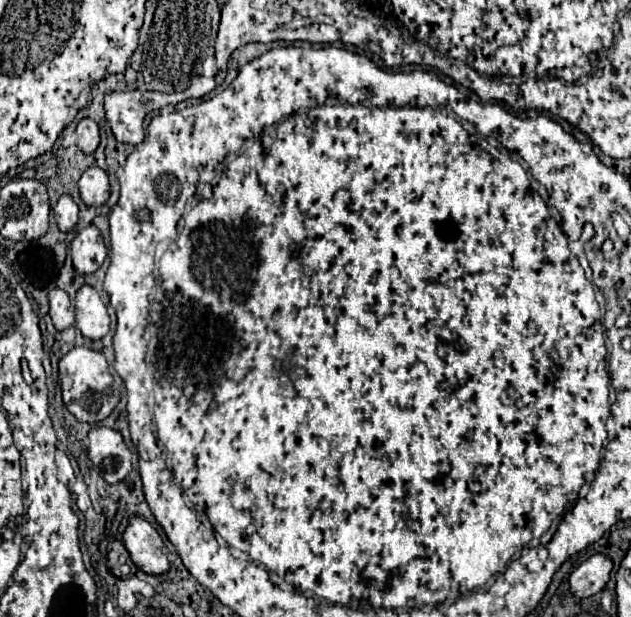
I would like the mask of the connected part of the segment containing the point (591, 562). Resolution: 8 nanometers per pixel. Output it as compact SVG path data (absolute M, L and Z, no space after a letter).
M605 555L589 557L569 575L569 591L579 599L587 599L599 593L609 581L611 569L613 569L613 563Z

